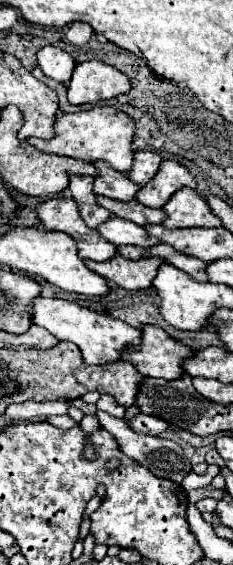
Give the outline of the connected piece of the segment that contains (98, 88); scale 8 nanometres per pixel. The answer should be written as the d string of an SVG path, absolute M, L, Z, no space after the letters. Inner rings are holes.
M98 60L80 62L76 64L70 84L68 84L68 102L78 104L92 104L116 98L118 94L126 94L130 90L128 78Z

